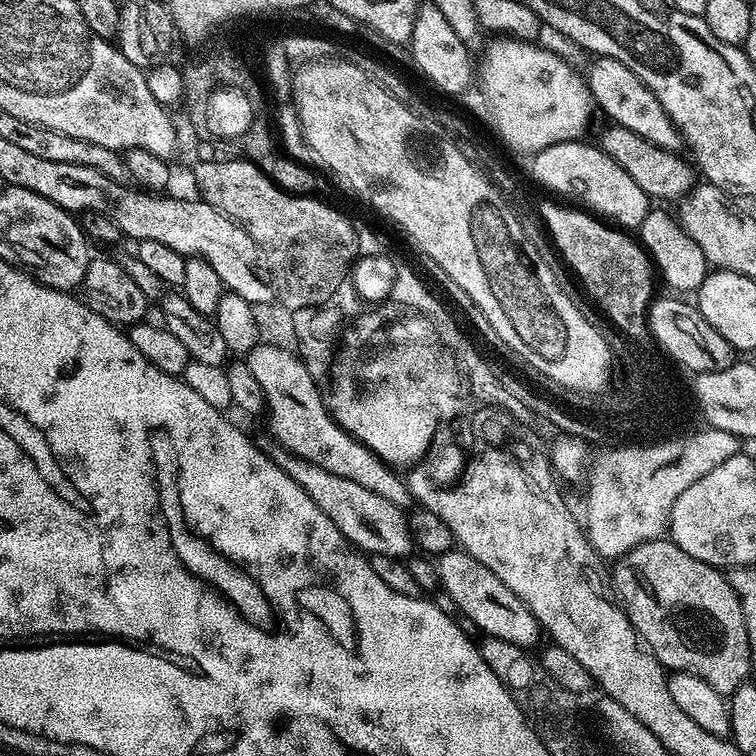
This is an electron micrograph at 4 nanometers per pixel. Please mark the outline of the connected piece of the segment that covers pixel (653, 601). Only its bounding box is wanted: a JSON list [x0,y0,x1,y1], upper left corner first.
[610,538,754,698]

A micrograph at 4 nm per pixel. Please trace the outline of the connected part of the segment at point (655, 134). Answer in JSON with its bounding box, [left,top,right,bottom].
[586,56,682,153]

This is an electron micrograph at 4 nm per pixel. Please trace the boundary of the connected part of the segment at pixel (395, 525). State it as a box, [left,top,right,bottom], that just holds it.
[260,438,413,557]

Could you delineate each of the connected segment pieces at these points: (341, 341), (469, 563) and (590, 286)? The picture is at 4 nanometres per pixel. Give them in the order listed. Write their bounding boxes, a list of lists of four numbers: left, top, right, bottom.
[[326,266,482,470],[437,548,541,648],[538,200,654,336]]

